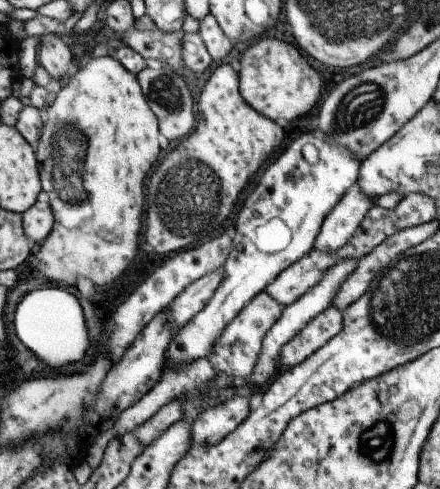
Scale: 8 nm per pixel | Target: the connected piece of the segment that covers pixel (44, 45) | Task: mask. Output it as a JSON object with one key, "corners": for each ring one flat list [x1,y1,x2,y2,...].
{"corners":[[54,35,43,36,37,46,38,60,46,73,62,86,67,78,68,66,72,62,72,54,60,39]]}

